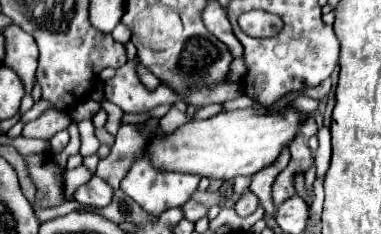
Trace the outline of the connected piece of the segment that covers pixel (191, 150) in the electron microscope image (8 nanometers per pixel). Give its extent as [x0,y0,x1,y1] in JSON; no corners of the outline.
[148,109,306,179]

